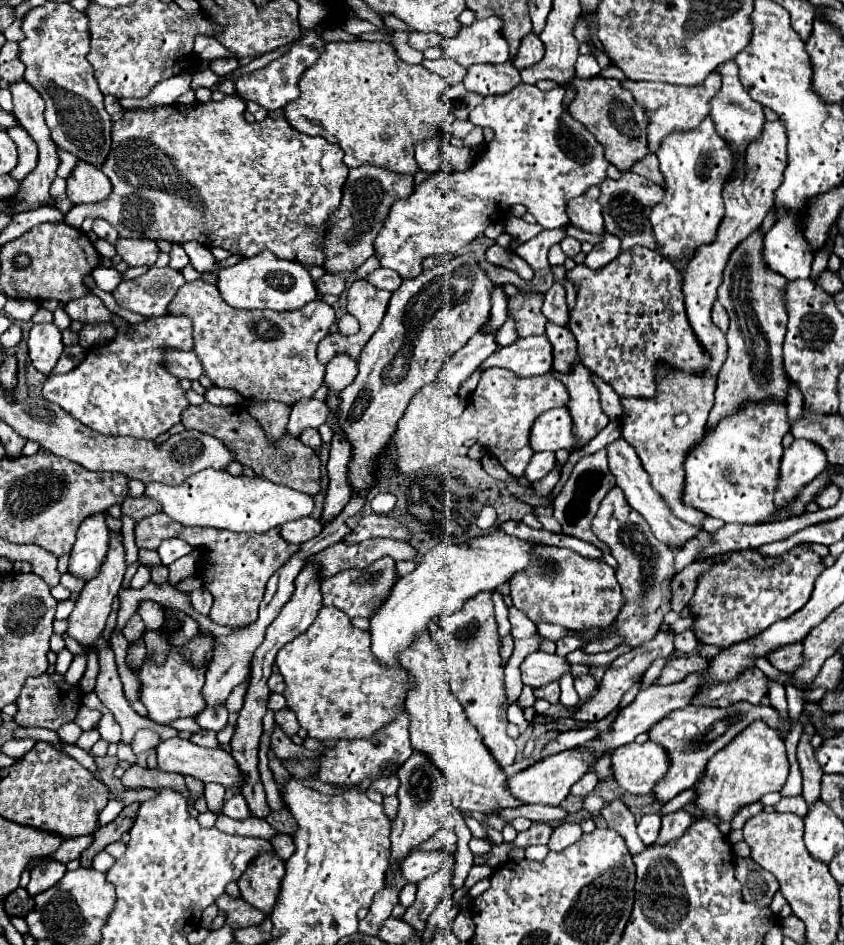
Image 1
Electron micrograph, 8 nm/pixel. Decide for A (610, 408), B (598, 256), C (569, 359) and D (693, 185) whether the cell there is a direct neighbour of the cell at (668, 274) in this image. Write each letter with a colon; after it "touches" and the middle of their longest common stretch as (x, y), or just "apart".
A: touches (607, 383)
B: touches (602, 266)
C: touches (575, 340)
D: touches (661, 253)

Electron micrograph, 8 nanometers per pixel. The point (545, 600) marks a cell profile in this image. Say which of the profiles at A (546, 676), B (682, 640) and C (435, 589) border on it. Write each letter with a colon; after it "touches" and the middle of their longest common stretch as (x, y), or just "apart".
A: apart
B: apart
C: touches (527, 567)

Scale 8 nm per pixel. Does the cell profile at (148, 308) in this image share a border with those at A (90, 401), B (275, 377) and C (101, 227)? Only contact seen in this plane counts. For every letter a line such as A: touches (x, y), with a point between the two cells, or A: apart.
A: touches (157, 315)
B: touches (174, 296)
C: apart

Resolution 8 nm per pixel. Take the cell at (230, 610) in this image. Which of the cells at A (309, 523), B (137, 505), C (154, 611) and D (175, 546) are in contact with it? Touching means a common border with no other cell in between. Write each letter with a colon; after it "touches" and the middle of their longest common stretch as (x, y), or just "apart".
A: touches (286, 540)
B: touches (148, 516)
C: apart
D: touches (175, 537)

